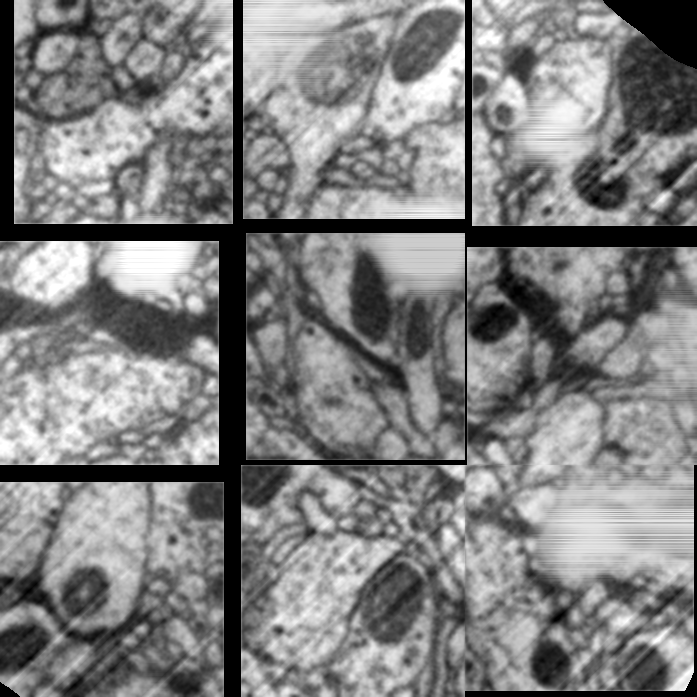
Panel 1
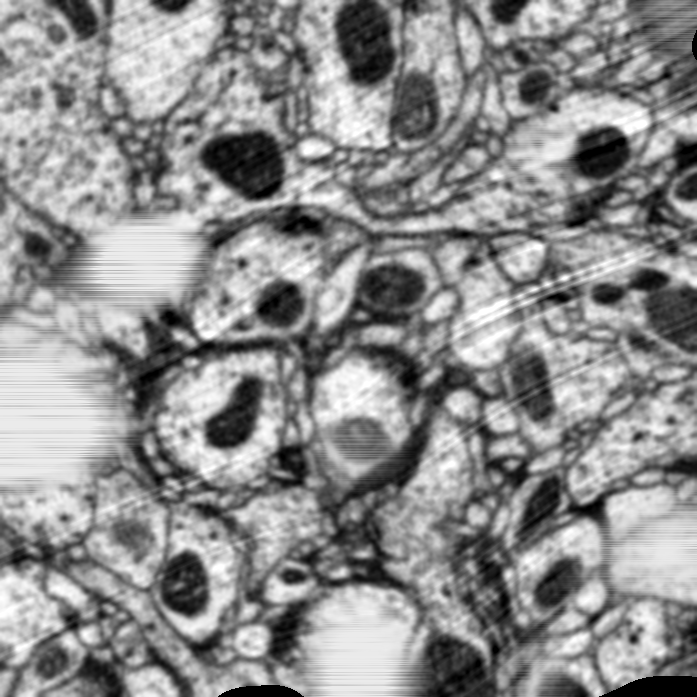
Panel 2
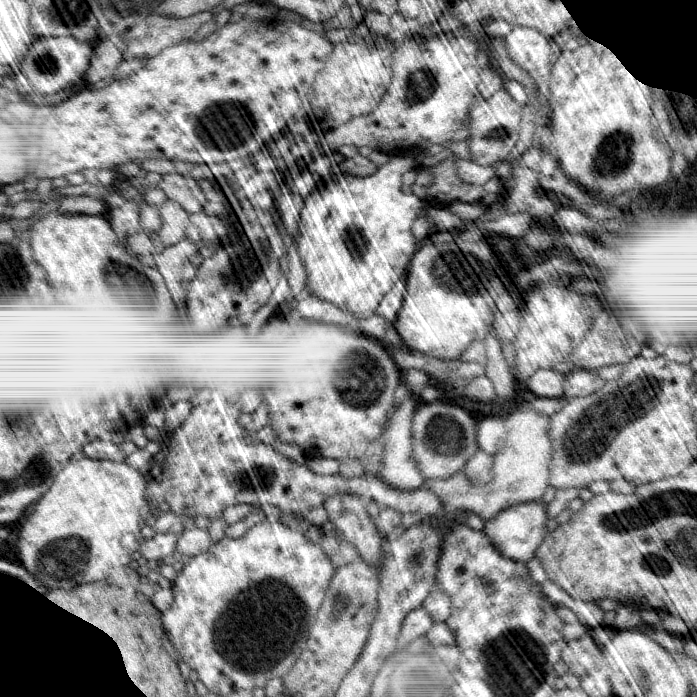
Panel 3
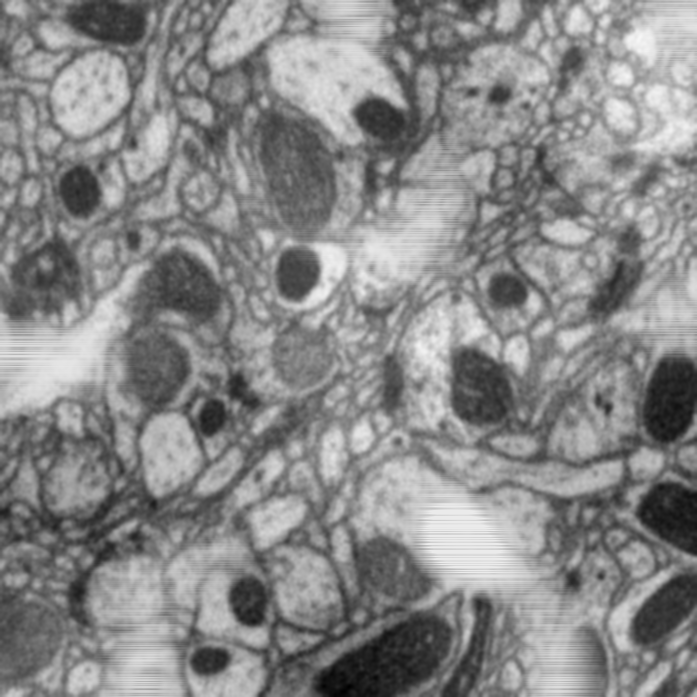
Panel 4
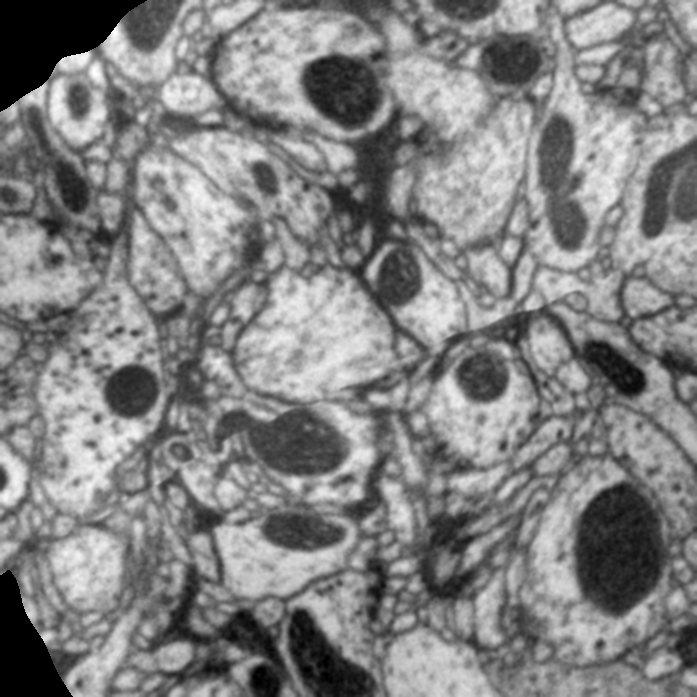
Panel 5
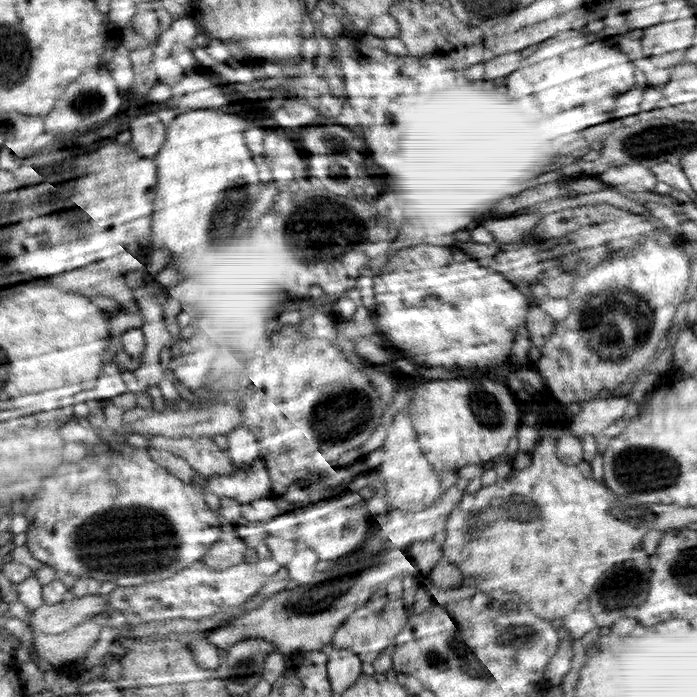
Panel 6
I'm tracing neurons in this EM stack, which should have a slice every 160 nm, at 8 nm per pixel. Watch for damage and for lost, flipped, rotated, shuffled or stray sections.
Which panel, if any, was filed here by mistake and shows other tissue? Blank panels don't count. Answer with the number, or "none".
4

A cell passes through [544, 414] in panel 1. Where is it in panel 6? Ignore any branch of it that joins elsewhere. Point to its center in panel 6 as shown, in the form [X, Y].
[367, 634]

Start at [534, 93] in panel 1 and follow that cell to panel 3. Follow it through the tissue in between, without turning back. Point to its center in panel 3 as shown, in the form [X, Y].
[601, 109]

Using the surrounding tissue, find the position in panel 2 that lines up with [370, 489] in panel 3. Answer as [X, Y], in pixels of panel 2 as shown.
[354, 217]

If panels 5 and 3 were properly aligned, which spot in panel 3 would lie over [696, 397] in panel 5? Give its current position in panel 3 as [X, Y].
[418, 637]

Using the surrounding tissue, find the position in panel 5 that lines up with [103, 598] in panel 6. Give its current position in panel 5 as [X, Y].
[680, 538]

